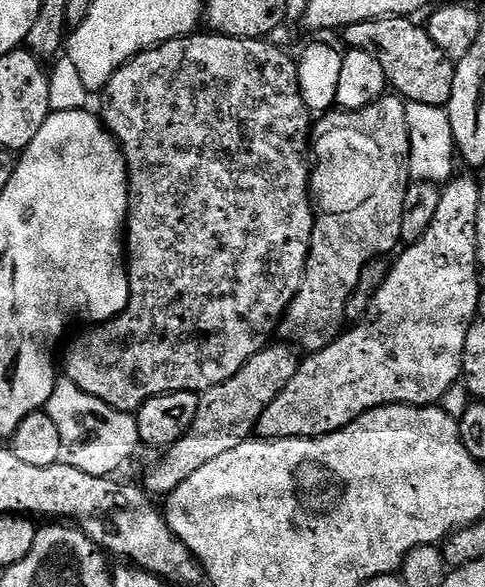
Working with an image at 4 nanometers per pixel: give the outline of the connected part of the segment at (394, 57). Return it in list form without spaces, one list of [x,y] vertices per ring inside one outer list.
[[[408,16],[395,18],[375,18],[362,24],[347,26],[342,32],[345,47],[353,50],[371,50],[372,55],[382,64],[389,87],[400,98],[418,104],[447,107],[450,92],[454,92],[454,72],[456,62],[430,40],[423,25],[415,26]]]

